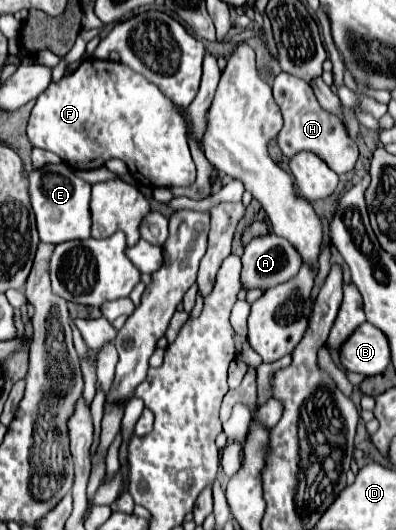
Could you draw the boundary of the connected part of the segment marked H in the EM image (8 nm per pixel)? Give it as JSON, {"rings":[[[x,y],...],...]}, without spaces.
{"rings":[[[279,73],[273,83],[273,97],[283,113],[283,129],[279,131],[279,147],[283,155],[293,157],[299,151],[313,151],[317,153],[337,175],[349,173],[355,167],[357,161],[357,143],[349,137],[345,125],[333,115],[321,109],[319,101],[313,95],[313,89],[307,81],[293,77],[289,73]]]}

